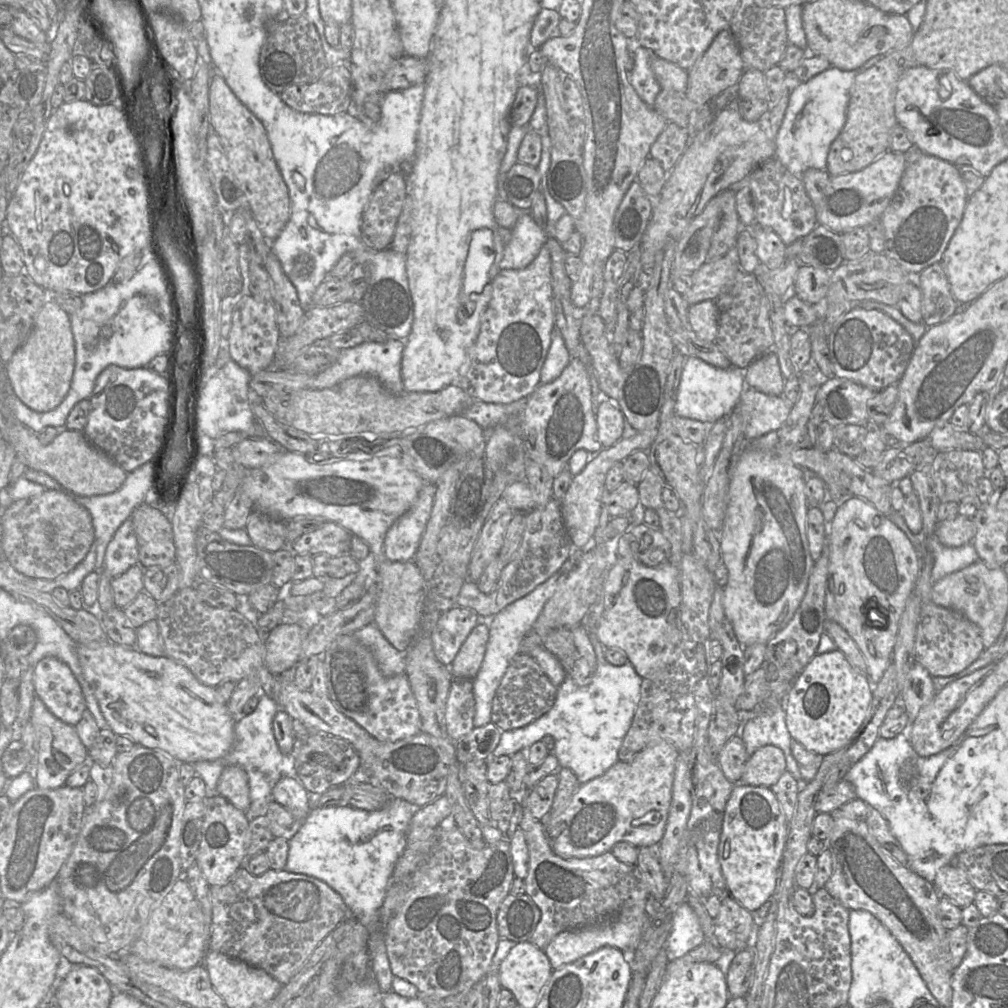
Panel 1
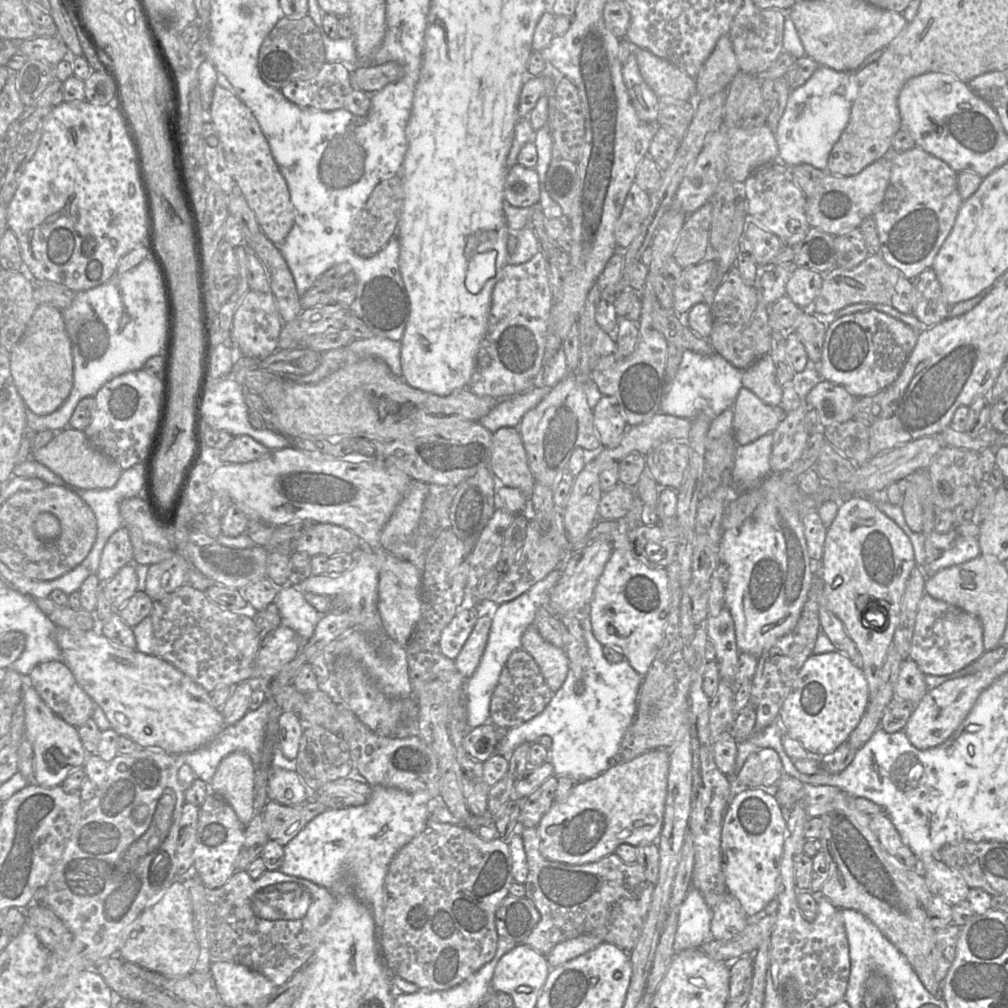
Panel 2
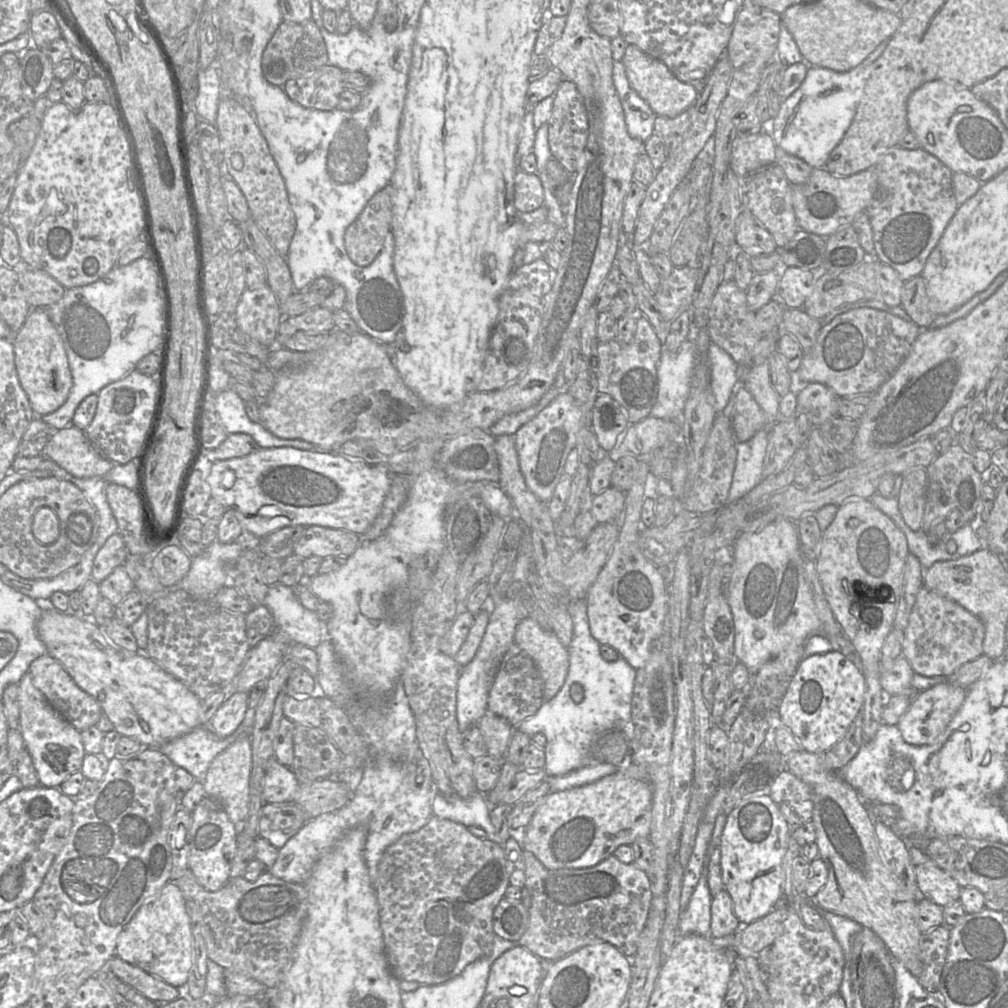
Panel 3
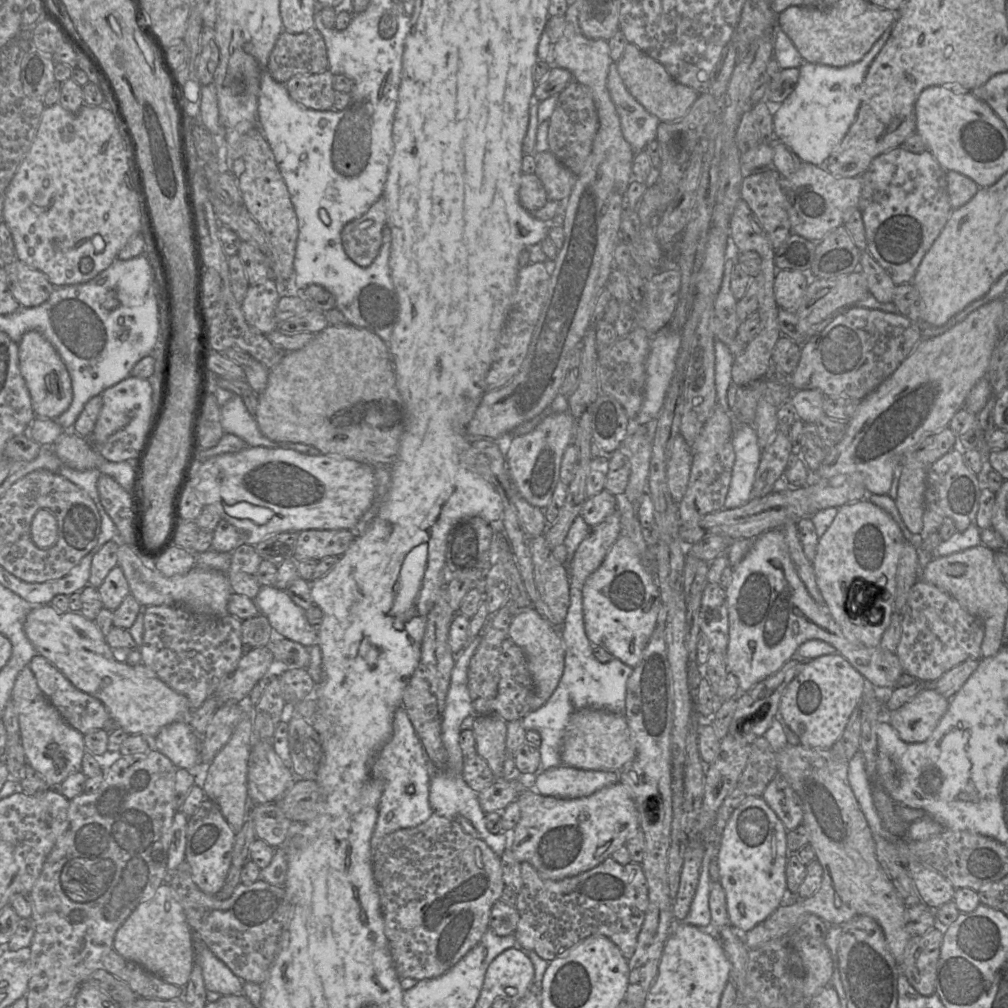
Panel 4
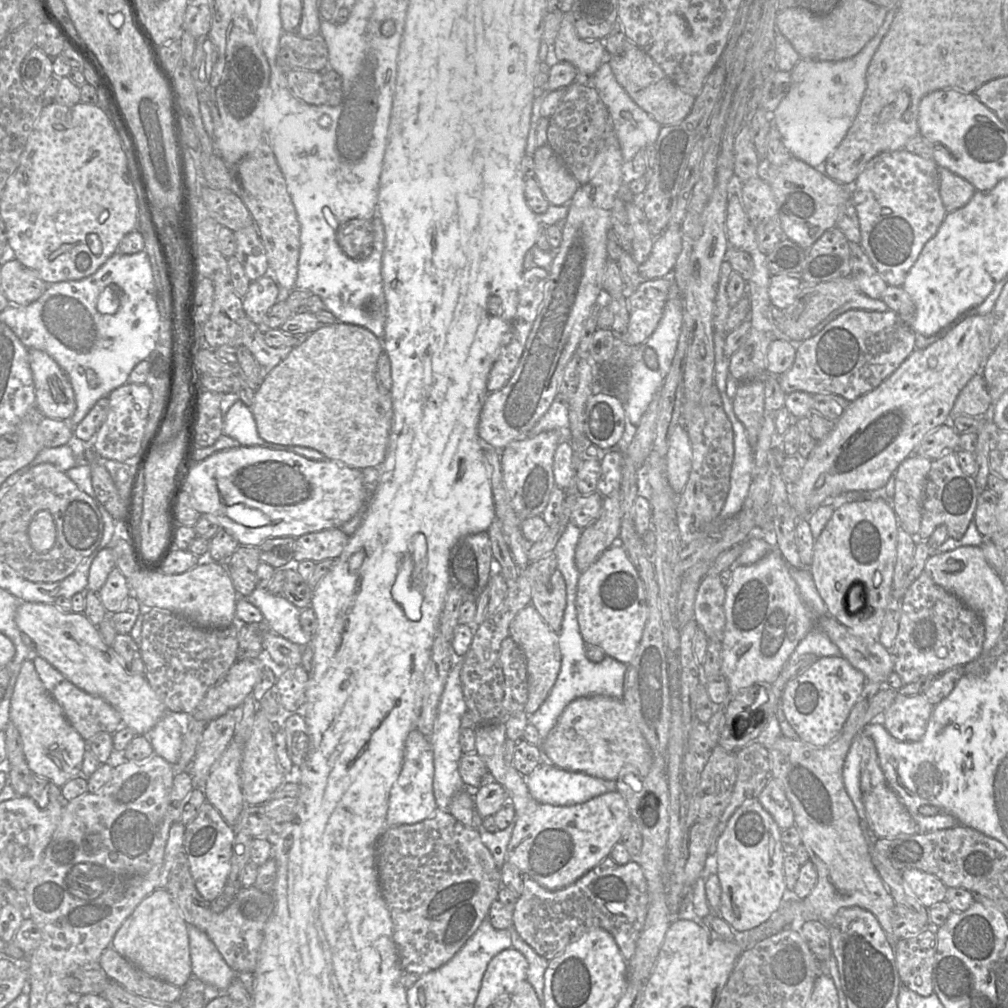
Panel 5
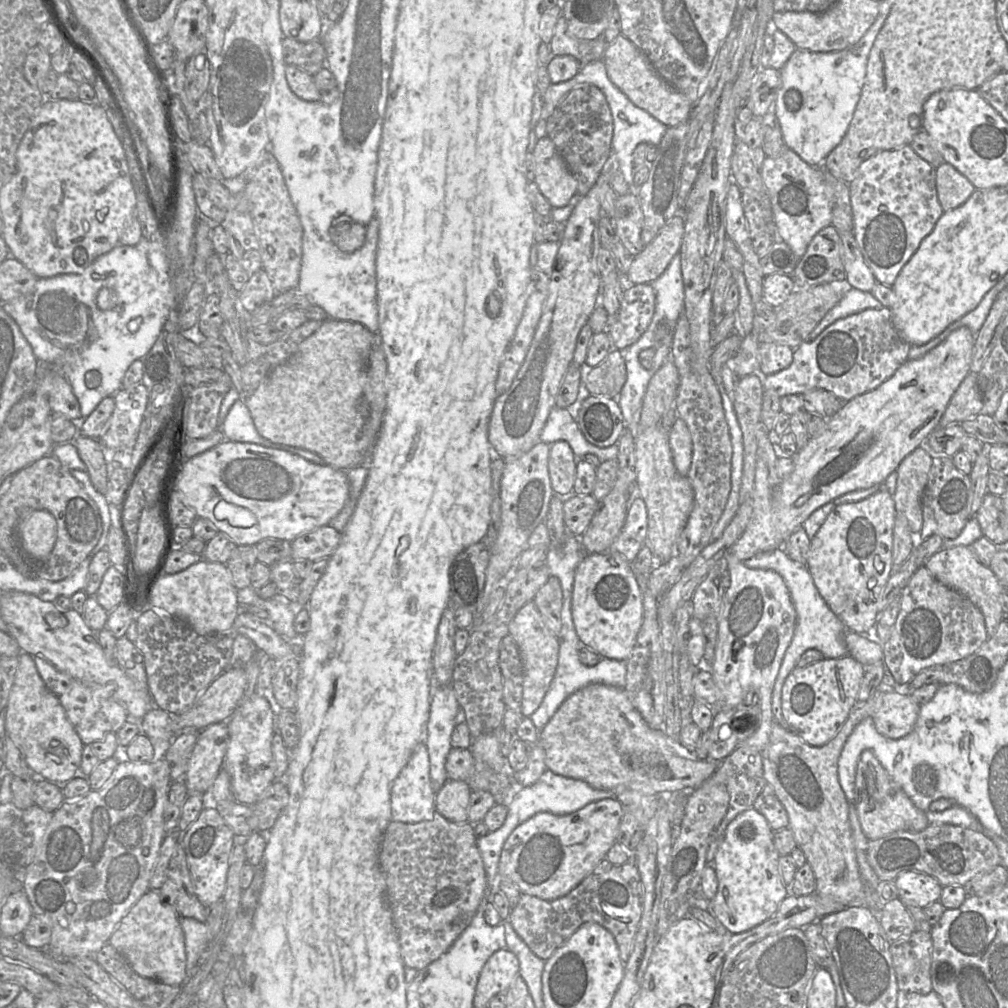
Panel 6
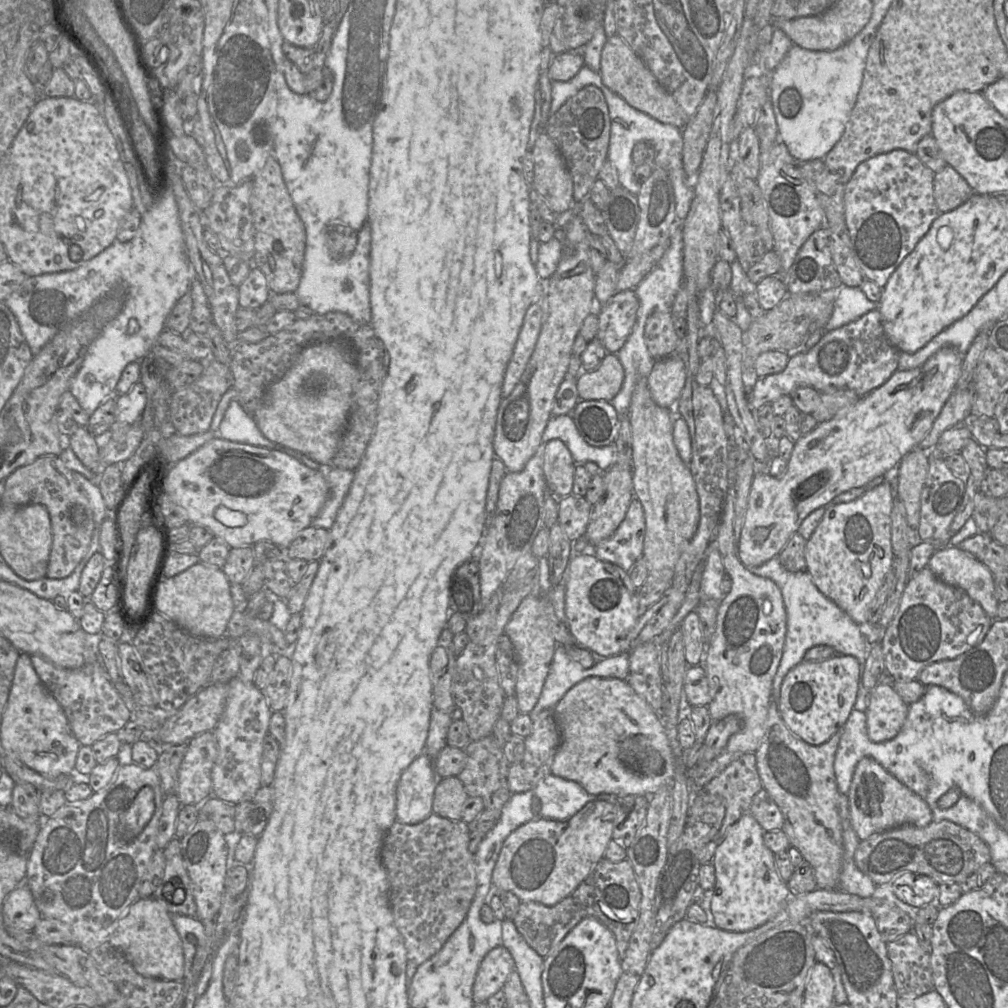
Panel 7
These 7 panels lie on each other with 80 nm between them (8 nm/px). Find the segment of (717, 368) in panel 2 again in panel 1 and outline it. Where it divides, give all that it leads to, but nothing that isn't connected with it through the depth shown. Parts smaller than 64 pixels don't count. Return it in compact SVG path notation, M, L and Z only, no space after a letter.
M697 357L685 358L676 395L675 414L703 423L715 423L729 416L737 406L741 393L746 387L743 372L743 369L733 365L722 369Z

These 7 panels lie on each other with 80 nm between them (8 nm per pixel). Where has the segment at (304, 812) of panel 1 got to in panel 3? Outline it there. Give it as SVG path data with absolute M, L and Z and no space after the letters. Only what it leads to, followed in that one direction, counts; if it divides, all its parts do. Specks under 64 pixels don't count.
M275 756L268 761L263 788L265 803L294 801L300 786L291 767L281 764Z

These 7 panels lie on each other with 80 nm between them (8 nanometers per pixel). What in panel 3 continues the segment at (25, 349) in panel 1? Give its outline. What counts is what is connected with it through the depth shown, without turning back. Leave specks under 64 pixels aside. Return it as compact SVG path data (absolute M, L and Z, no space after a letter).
M33 308L12 342L19 382L33 412L42 417L56 411L67 400L73 383L64 343L46 309Z

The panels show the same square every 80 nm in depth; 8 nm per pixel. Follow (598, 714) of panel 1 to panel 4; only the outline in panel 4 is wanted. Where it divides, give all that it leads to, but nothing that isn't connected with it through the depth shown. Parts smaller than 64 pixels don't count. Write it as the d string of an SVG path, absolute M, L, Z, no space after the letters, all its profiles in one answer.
M571 585L570 604L559 634L565 650L564 672L560 682L545 704L537 710L530 711L521 719L526 731L535 730L540 734L541 745L538 747L541 758L540 770L562 765L562 744L571 716L576 711L593 708L625 716L626 685L633 671L633 668L617 658L601 663L594 657L593 645L585 633L581 589Z

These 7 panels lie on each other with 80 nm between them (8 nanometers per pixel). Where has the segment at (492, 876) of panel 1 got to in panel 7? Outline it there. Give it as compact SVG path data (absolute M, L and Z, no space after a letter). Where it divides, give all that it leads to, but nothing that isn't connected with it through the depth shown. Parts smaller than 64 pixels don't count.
M432 813L417 824L395 821L384 836L381 862L388 874L394 922L404 938L407 959L417 965L435 955L464 921L477 880L469 849L469 825Z

